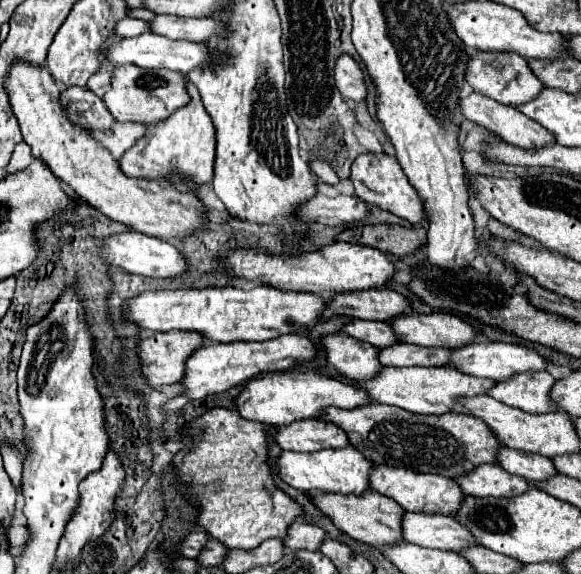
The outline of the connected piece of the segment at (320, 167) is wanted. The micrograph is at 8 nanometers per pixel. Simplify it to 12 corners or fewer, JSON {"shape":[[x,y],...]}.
{"shape":[[310,160],[310,170],[320,182],[336,186],[338,174],[326,160]]}

